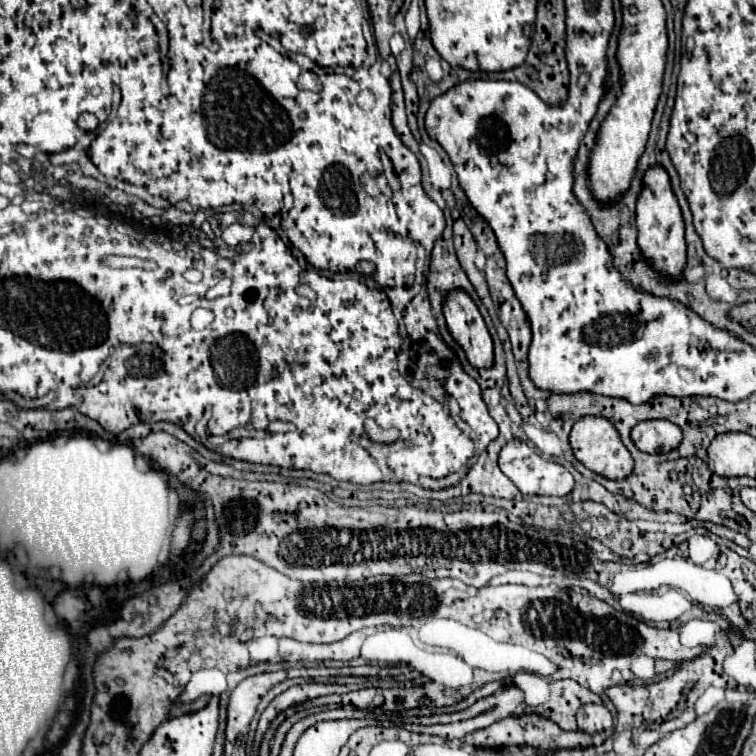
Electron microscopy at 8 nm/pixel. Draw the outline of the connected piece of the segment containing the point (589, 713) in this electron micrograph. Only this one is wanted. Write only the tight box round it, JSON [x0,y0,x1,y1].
[577,704,613,734]

